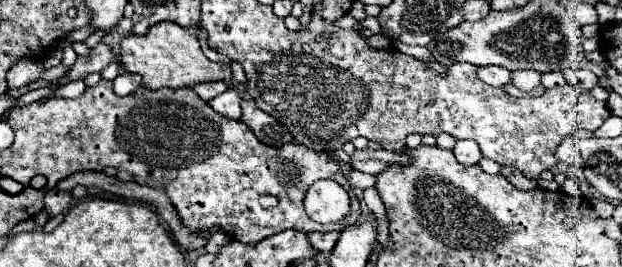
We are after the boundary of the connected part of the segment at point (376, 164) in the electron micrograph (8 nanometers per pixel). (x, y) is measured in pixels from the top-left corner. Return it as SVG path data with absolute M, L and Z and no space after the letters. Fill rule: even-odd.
M365 149L365 151L355 151L355 155L351 157L351 165L357 171L363 173L381 173L385 171L385 167L389 165L405 165L411 163L411 155L407 151L387 151L387 149Z

